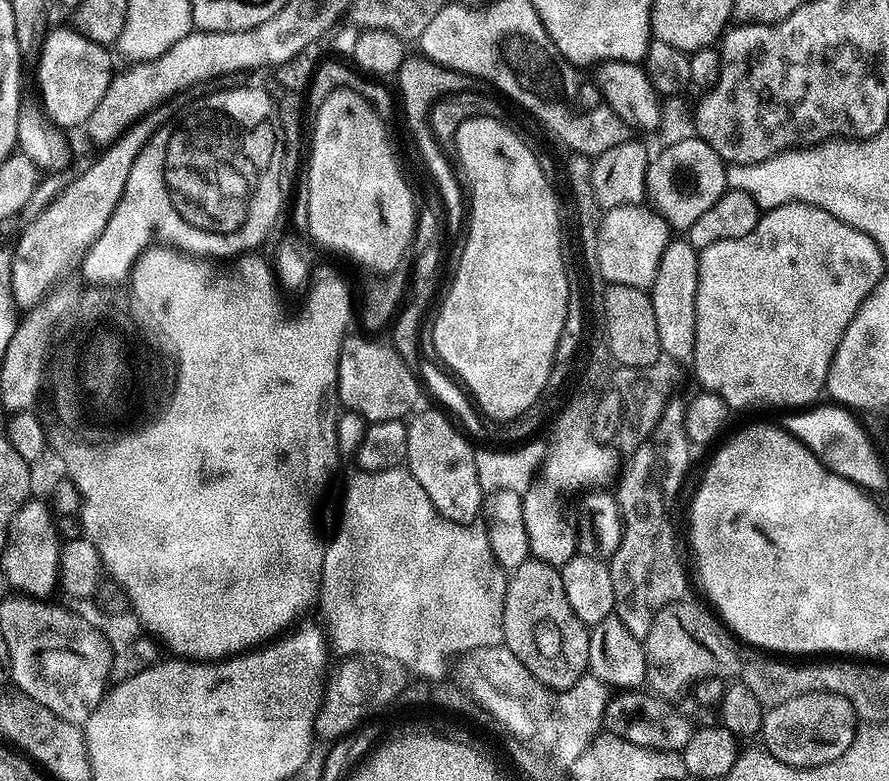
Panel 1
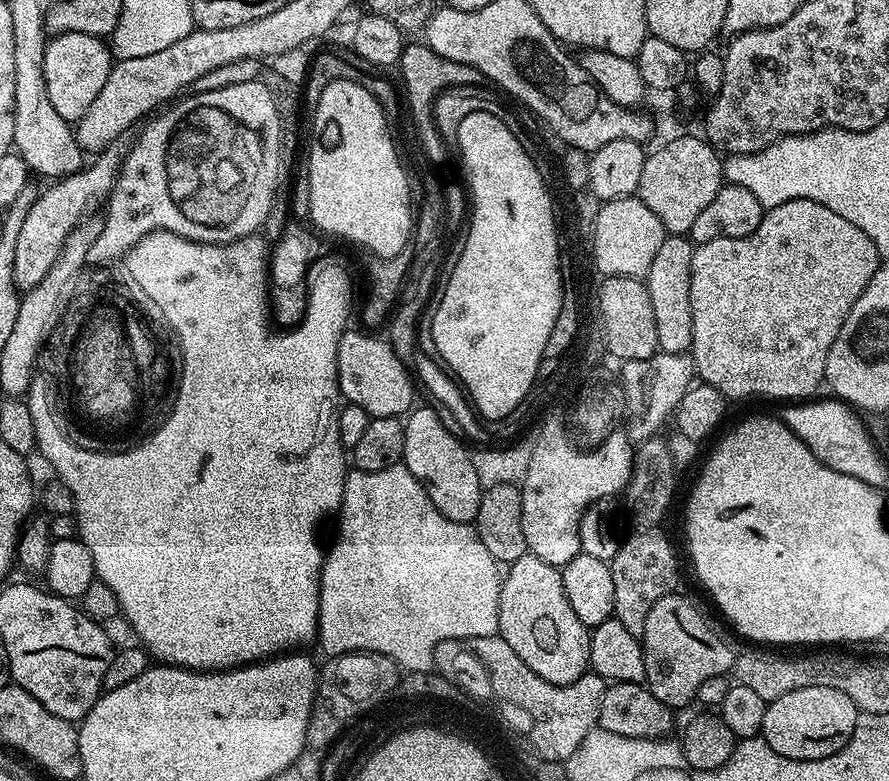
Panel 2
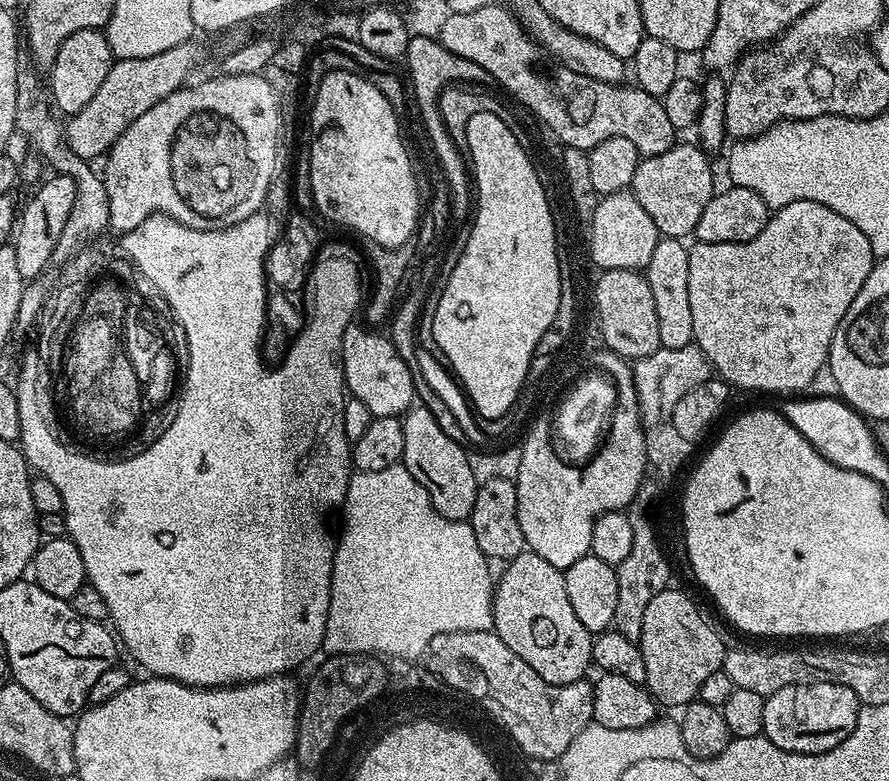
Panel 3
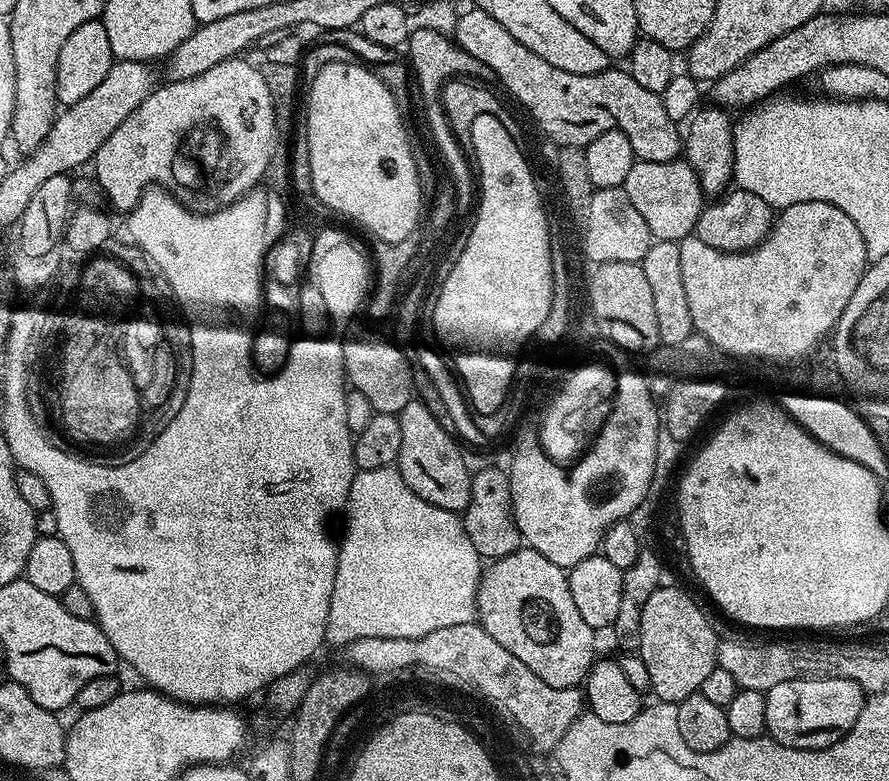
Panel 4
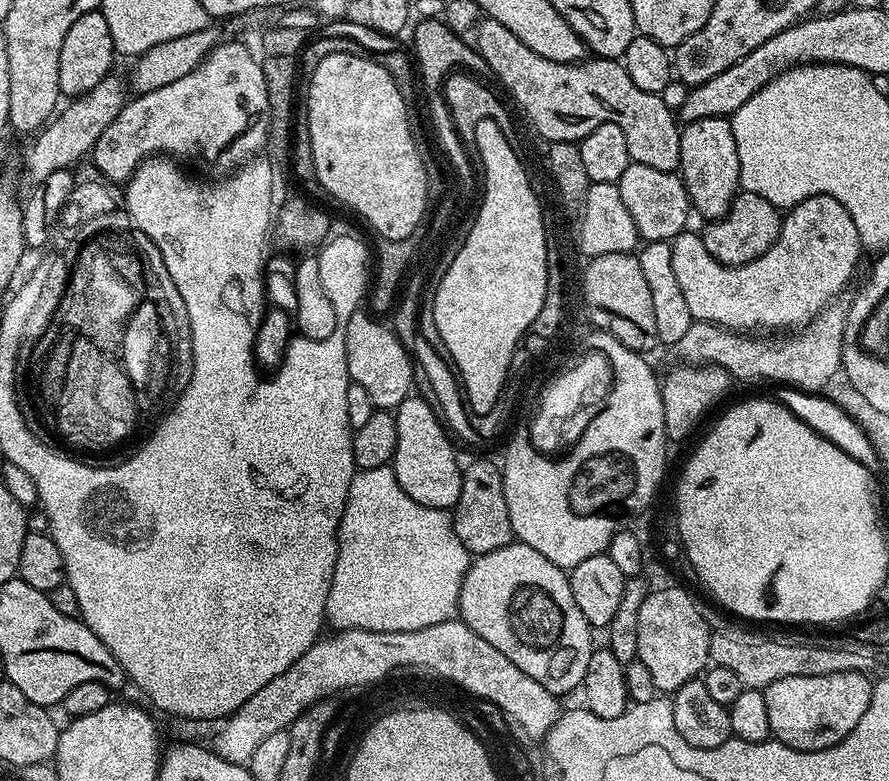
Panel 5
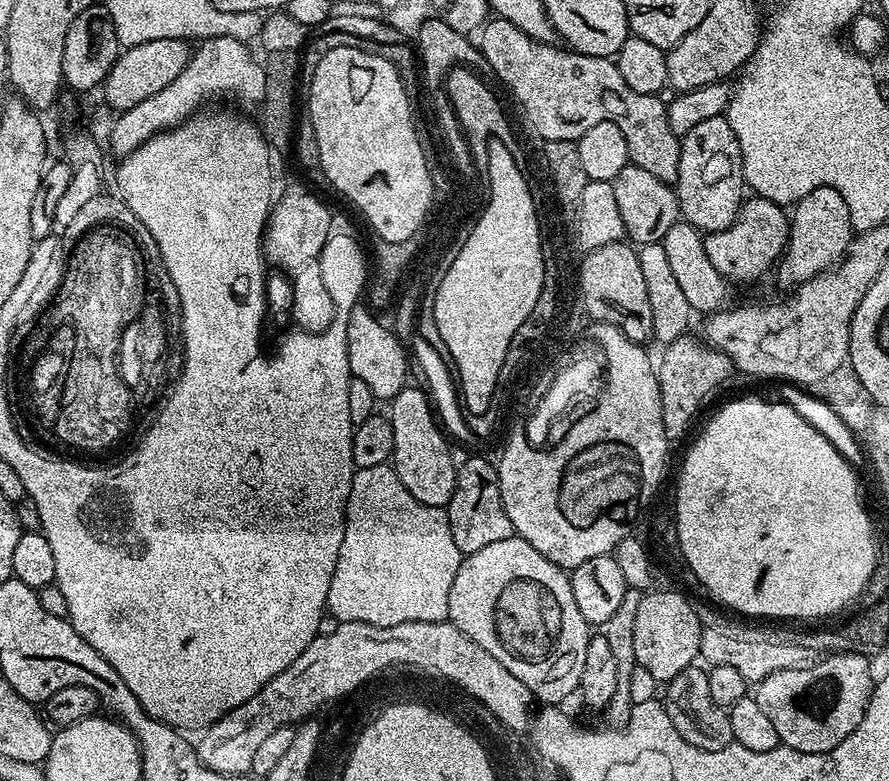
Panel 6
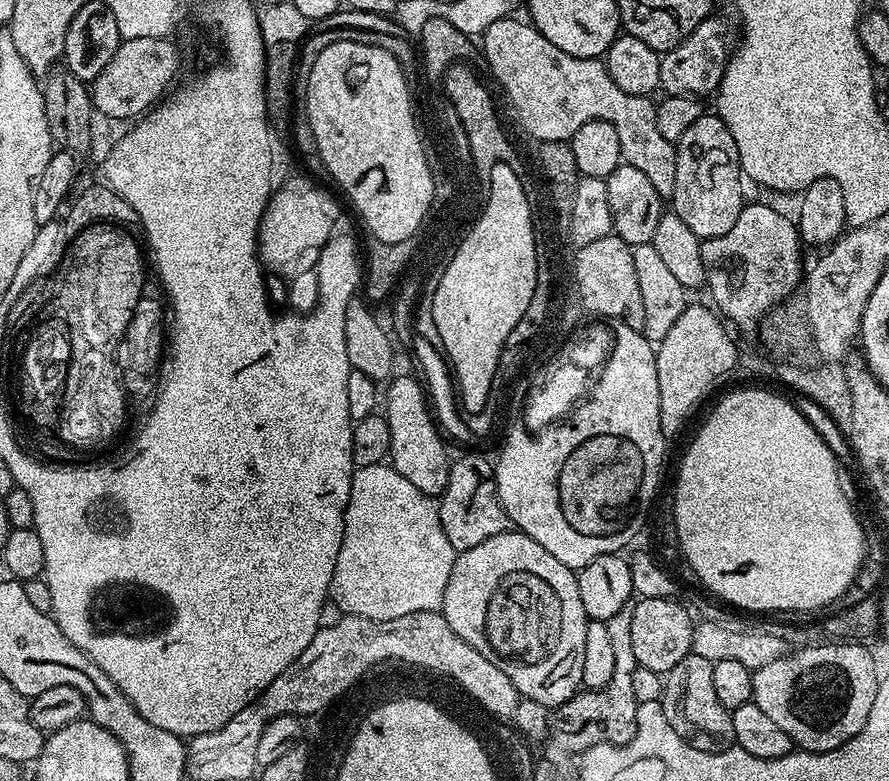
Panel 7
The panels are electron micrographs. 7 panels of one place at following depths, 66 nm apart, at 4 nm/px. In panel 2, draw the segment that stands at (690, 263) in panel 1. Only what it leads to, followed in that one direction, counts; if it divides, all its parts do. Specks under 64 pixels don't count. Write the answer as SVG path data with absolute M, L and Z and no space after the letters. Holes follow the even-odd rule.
M665 235L650 270L646 283L650 290L650 302L654 305L654 326L658 329L660 351L678 354L687 353L694 338L694 314L690 310L690 262L694 245L687 235Z

